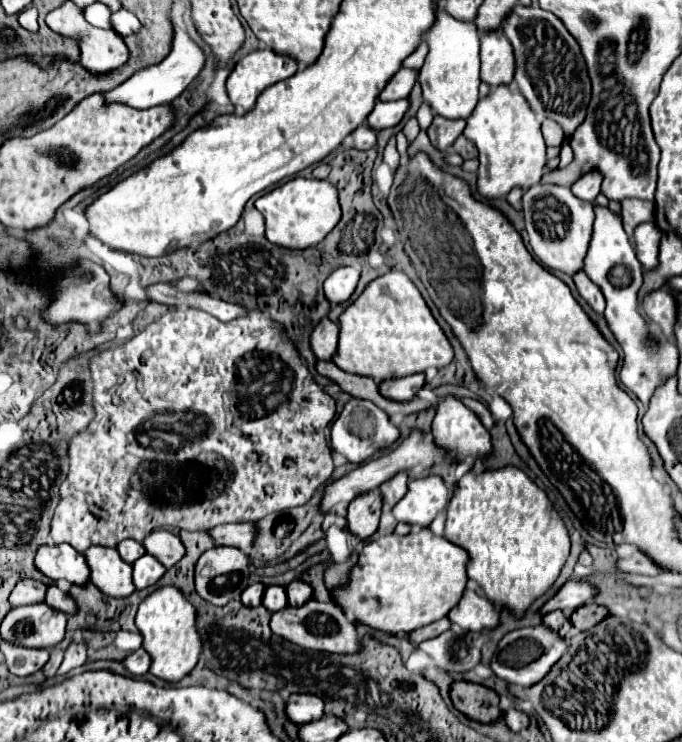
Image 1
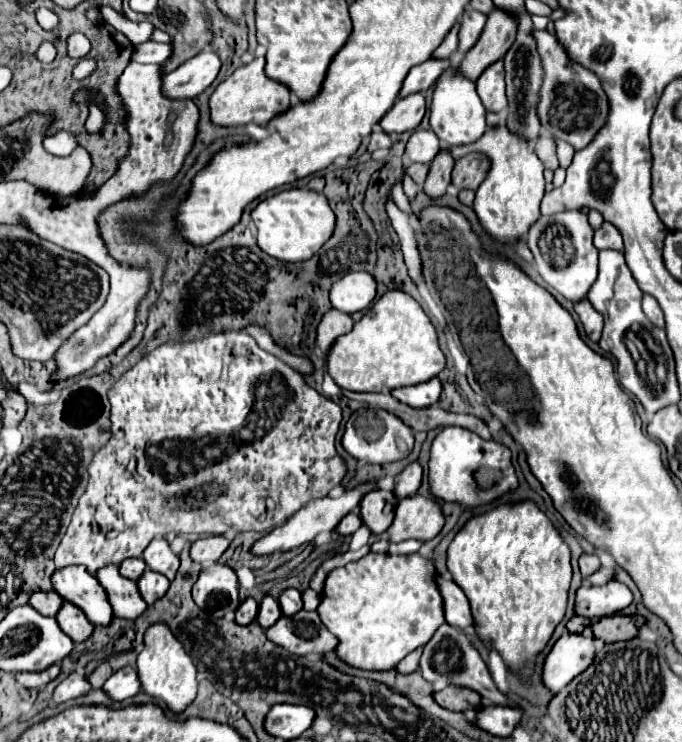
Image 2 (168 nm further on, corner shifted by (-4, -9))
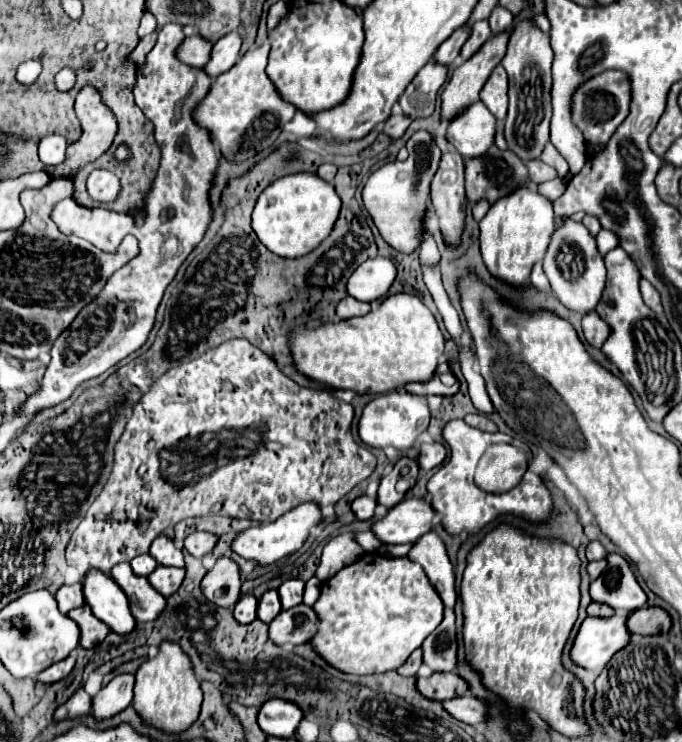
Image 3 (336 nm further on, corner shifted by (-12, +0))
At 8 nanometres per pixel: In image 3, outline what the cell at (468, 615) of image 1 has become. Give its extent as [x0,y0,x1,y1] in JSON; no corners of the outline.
[408,530,458,608]

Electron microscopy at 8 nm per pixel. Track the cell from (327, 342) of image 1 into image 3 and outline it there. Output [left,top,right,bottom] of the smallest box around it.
[336,296,370,320]

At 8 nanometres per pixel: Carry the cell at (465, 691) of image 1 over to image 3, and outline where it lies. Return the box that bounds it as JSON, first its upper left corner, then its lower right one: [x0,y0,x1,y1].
[418,672,468,700]

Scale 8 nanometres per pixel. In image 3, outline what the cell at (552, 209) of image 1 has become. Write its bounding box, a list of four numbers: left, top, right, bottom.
[544,218,606,314]

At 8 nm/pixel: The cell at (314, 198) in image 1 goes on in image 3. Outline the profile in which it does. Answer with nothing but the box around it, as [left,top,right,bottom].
[252,174,340,258]

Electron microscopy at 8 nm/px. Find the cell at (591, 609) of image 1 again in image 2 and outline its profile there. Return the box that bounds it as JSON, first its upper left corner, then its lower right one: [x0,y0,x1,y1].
[592,615,646,643]

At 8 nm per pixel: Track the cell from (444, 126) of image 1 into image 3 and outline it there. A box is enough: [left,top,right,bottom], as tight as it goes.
[430,152,464,244]

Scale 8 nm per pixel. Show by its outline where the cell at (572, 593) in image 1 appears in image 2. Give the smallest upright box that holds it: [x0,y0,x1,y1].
[576,579,632,621]

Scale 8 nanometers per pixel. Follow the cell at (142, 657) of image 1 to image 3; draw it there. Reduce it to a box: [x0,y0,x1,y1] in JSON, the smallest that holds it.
[92,674,134,720]

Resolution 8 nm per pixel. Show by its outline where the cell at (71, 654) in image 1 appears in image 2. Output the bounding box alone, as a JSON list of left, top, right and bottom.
[54,673,92,705]

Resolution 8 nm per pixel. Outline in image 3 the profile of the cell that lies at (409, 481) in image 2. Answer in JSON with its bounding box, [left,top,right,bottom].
[418,442,446,472]

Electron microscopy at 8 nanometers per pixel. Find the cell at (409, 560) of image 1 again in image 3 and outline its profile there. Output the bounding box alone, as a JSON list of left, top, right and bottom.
[310,554,444,674]

